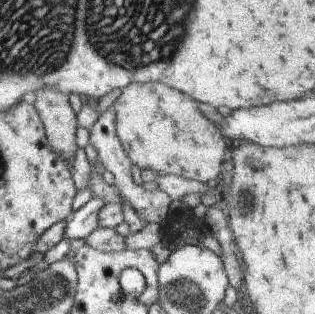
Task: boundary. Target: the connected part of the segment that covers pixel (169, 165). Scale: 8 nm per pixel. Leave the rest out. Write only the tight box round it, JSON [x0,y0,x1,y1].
[114,82,232,185]

